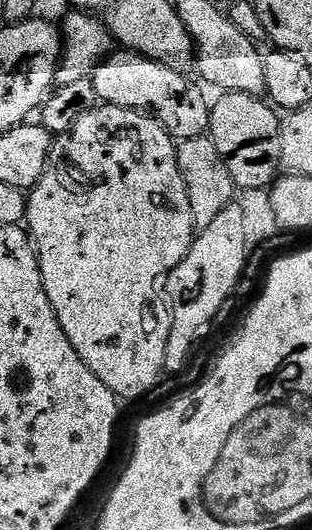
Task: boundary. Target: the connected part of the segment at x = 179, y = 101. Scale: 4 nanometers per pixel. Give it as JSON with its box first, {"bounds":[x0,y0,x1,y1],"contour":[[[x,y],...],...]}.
{"bounds":[90,51,211,142],"contour":[[[116,51],[107,57],[90,77],[103,104],[118,108],[131,108],[155,117],[161,127],[178,142],[208,135],[211,127],[211,104],[204,89],[190,80],[190,75],[175,72],[152,60],[146,60],[136,52]]]}

